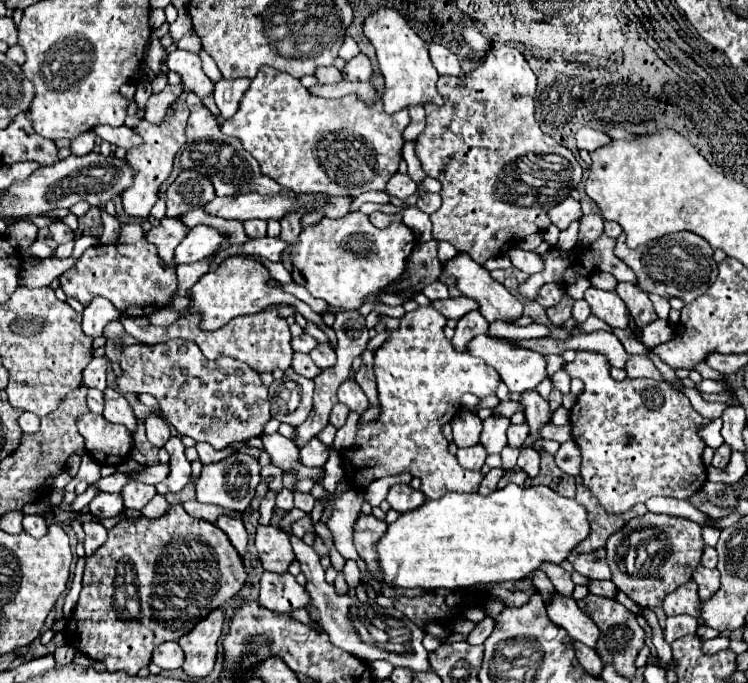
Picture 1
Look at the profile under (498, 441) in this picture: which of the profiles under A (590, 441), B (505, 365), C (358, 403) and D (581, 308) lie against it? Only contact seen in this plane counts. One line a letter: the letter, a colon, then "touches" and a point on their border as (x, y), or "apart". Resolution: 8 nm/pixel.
A: apart
B: apart
C: apart
D: apart

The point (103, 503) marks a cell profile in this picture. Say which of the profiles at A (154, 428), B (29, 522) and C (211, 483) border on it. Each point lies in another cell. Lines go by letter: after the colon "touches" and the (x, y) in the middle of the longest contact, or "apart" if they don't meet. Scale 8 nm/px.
A: apart
B: apart
C: apart

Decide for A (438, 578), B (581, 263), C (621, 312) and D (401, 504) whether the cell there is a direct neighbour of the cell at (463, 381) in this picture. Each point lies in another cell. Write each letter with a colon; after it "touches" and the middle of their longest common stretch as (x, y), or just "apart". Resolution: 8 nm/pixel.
A: touches (453, 492)
B: apart
C: apart
D: touches (423, 494)

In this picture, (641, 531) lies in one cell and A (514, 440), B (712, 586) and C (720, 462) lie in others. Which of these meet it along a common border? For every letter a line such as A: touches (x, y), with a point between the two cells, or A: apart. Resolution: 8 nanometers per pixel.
A: apart
B: touches (693, 571)
C: apart

